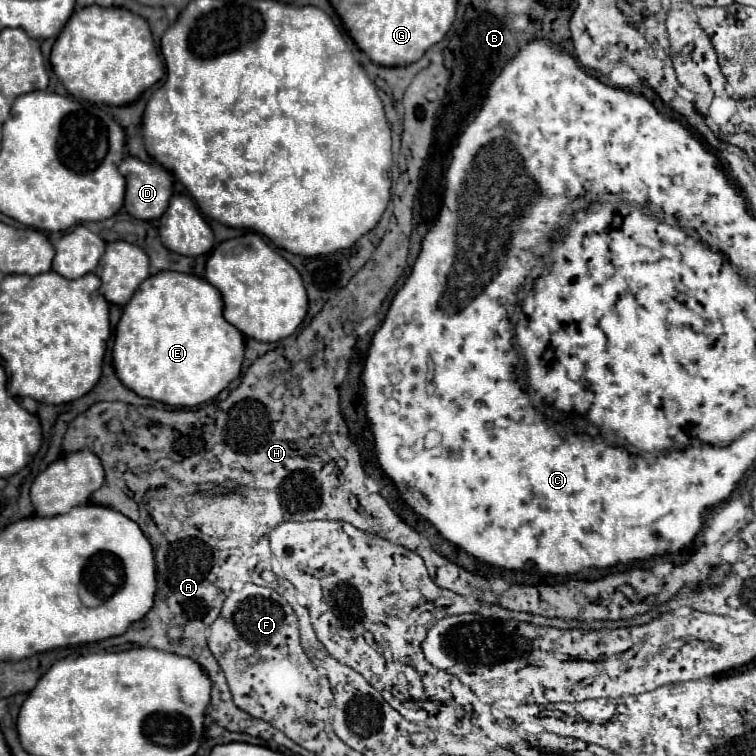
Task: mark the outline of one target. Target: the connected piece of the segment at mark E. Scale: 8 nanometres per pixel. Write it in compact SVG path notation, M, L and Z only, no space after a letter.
M159 272L149 276L125 306L115 328L113 366L125 388L141 398L163 402L175 408L203 404L225 390L239 374L243 362L243 334L225 322L221 314L221 294L205 282L205 278L181 272Z

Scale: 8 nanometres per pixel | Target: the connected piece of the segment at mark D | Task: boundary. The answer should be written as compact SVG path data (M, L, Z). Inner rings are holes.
M135 156L123 158L119 172L127 180L125 208L133 218L161 218L173 190L173 176L161 164L147 164Z

